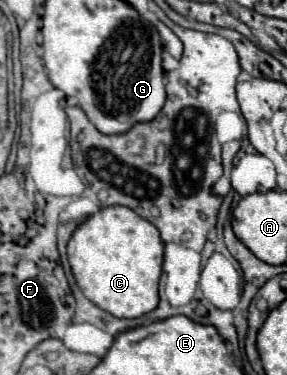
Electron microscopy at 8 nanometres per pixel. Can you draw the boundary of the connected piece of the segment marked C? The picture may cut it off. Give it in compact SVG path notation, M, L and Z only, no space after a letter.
M106 206L88 216L68 240L74 278L88 300L116 318L138 318L158 306L164 242L152 222L126 206Z

